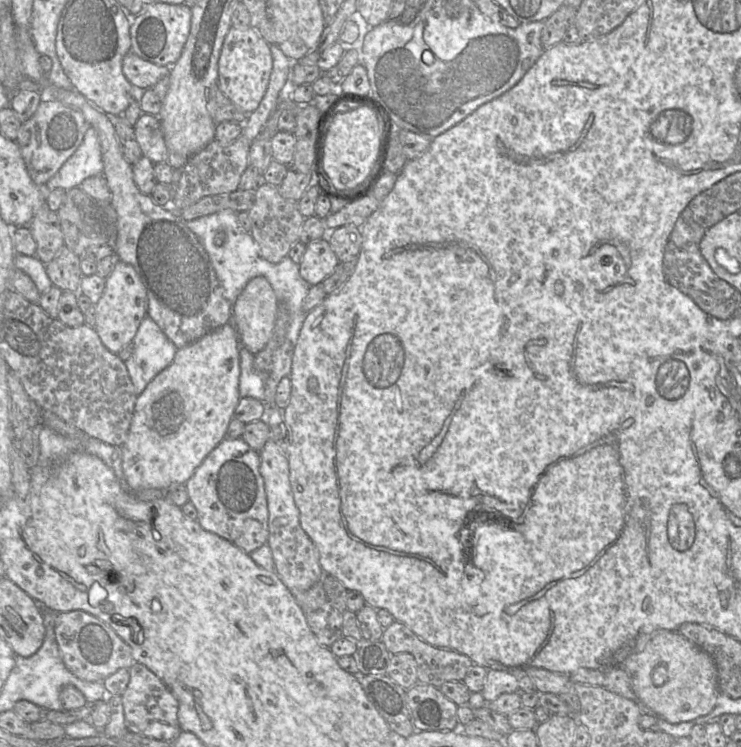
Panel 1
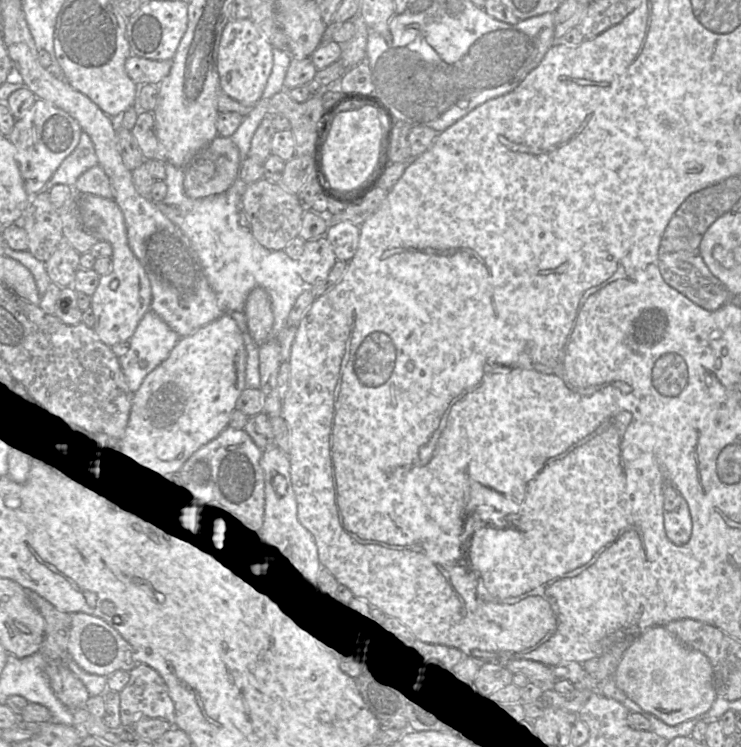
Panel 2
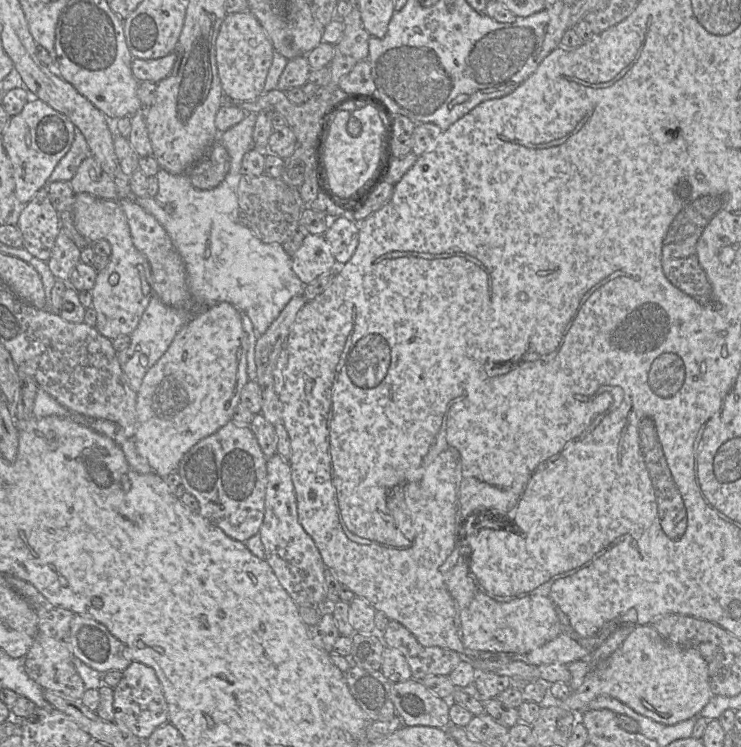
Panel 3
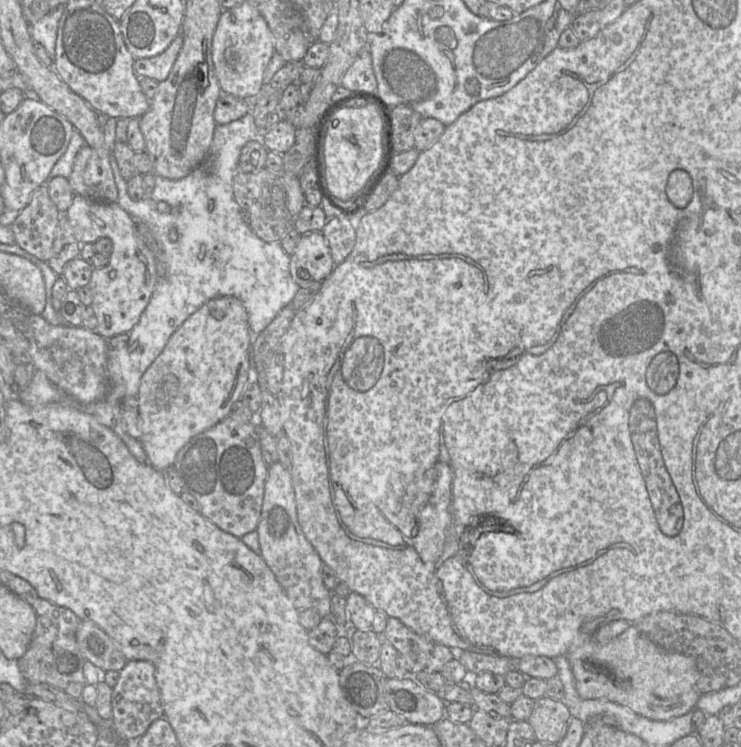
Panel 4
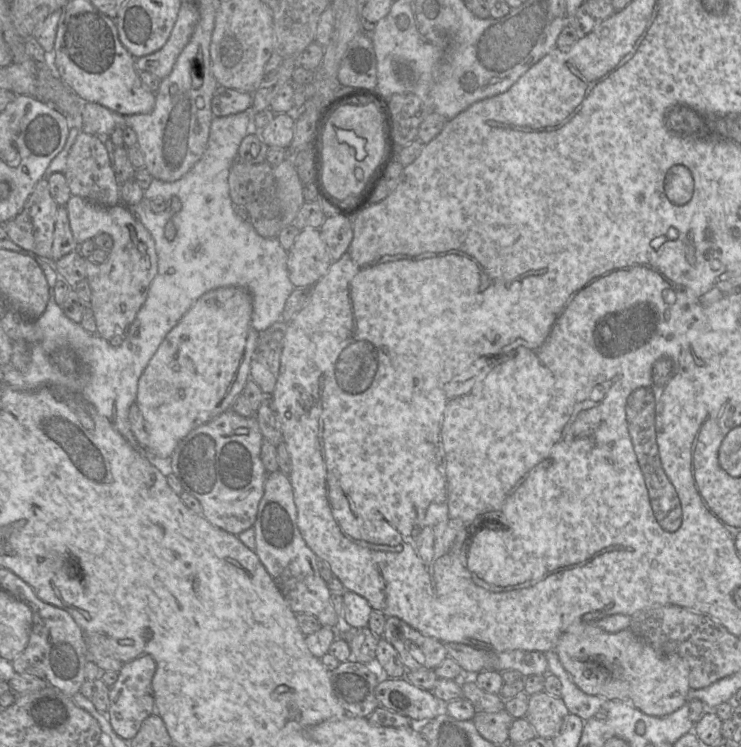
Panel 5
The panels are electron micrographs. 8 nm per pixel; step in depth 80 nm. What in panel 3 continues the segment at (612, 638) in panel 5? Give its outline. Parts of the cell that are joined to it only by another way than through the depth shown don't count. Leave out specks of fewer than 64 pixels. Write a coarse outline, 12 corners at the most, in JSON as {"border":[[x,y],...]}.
{"border":[[652,625],[624,642],[557,704],[601,695],[665,725],[713,697],[708,664]]}

